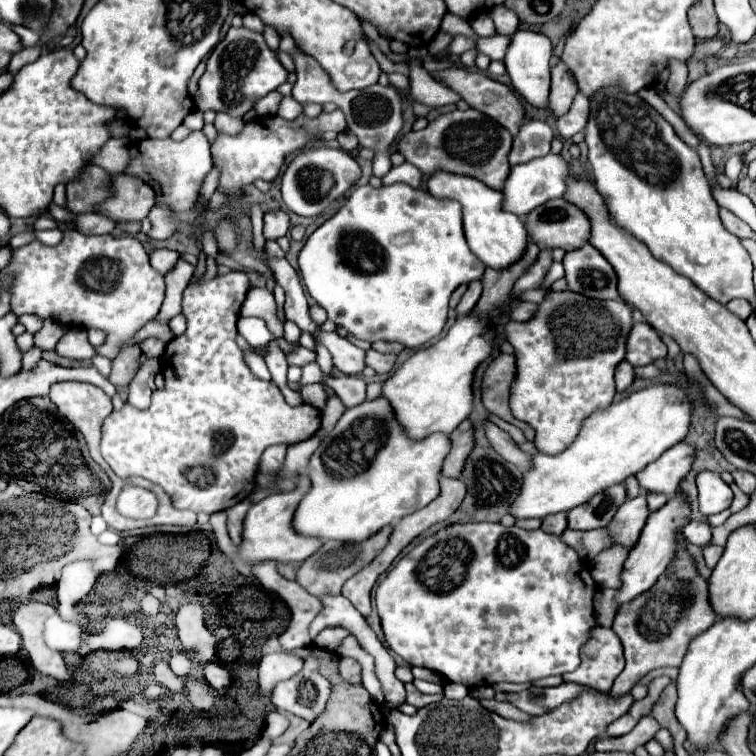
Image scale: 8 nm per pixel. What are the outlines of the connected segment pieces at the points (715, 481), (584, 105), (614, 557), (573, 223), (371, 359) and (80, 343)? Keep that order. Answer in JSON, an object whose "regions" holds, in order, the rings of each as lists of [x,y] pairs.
{"regions":[[[[701,472],[697,476],[697,490],[699,490],[699,510],[705,516],[719,514],[727,510],[733,502],[731,488],[715,472]]],[[[577,92],[571,110],[557,120],[557,130],[561,138],[571,138],[573,134],[581,132],[587,124],[587,118],[589,118],[589,98]]],[[[613,546],[611,550],[603,550],[591,562],[591,574],[601,588],[619,588],[621,586],[621,566],[629,556],[629,548]]],[[[549,200],[525,216],[525,226],[535,244],[543,248],[577,250],[589,242],[589,216],[569,200]]],[[[375,350],[367,352],[367,366],[371,366],[377,374],[387,374],[393,370],[397,356],[395,354],[379,354]]],[[[70,327],[69,332],[59,340],[59,356],[87,360],[95,354],[95,348],[89,344],[87,331],[80,327]]]]}

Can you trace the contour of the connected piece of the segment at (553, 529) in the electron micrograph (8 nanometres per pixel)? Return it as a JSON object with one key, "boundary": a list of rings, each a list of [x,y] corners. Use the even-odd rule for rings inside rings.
{"boundary":[[[561,512],[561,514],[545,516],[541,530],[549,532],[549,534],[563,534],[565,526],[567,526],[567,512]]]}

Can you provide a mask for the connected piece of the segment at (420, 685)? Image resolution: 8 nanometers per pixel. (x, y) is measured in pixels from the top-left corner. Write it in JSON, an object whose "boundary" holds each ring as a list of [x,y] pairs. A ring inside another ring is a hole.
{"boundary":[[[413,680],[413,686],[423,694],[441,694],[443,692],[441,684],[433,684],[433,682],[425,682],[425,680]]]}

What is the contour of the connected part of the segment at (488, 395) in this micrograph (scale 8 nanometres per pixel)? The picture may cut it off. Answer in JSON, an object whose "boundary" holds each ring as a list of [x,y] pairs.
{"boundary":[[[499,354],[487,368],[485,380],[483,380],[483,404],[491,414],[497,414],[499,418],[515,424],[521,428],[527,436],[527,440],[533,442],[535,430],[527,424],[517,420],[511,410],[509,410],[509,394],[511,394],[511,384],[517,374],[517,364],[515,356],[509,354]]]}

